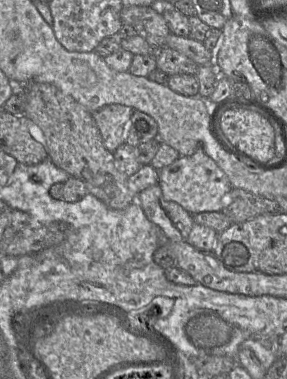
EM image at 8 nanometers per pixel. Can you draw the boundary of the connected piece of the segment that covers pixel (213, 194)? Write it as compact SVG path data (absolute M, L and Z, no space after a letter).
M198 148L191 156L180 156L172 164L163 167L159 171L158 184L165 200L178 203L192 215L222 211L233 188L224 171L202 148Z

